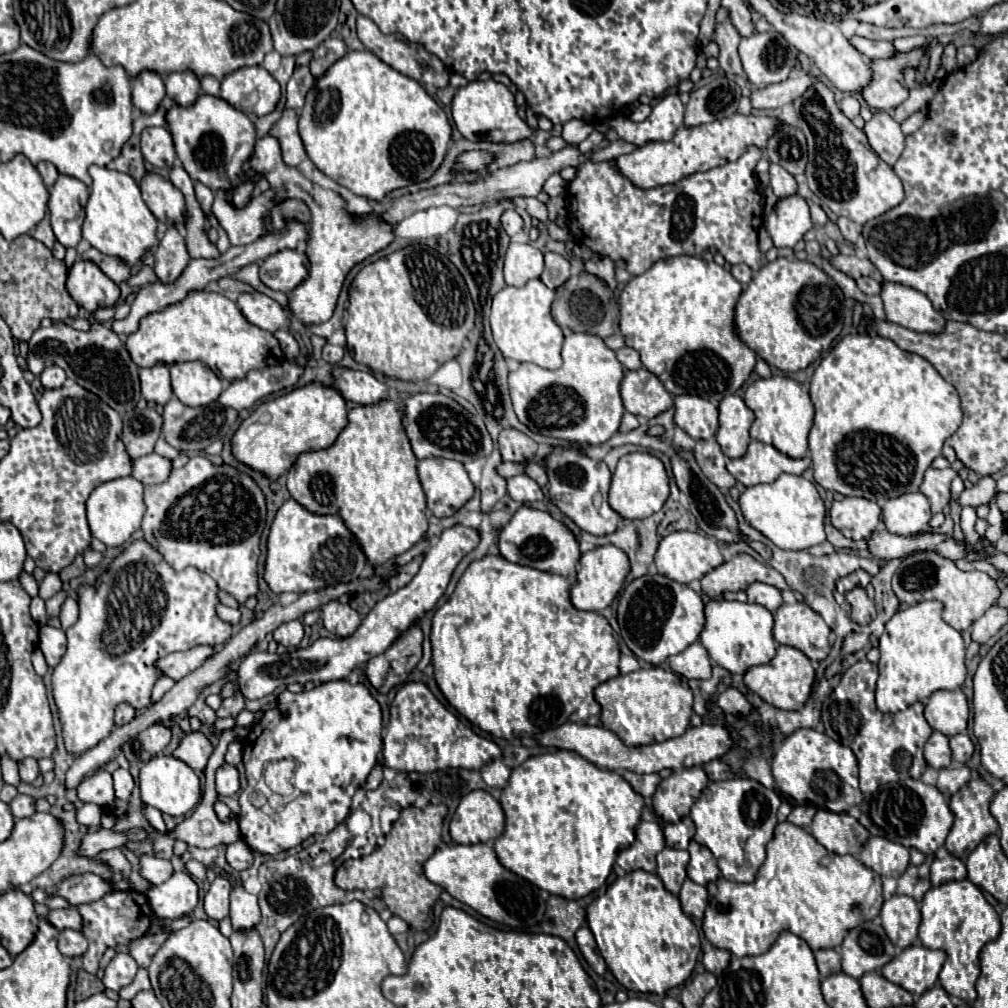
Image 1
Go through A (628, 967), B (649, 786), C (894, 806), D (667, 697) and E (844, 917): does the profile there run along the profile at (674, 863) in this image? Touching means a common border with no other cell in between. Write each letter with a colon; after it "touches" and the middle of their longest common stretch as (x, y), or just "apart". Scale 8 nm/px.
A: touches (665, 886)
B: apart
C: apart
D: apart
E: apart

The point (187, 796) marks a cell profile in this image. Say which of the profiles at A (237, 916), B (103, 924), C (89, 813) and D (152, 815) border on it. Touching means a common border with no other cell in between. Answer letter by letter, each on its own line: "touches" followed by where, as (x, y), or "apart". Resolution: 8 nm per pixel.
A: apart
B: apart
C: apart
D: touches (153, 807)

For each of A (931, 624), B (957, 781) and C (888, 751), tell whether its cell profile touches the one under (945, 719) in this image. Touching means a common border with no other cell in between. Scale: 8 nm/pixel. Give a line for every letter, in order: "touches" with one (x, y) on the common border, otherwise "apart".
A: touches (941, 689)
B: apart
C: touches (926, 719)

